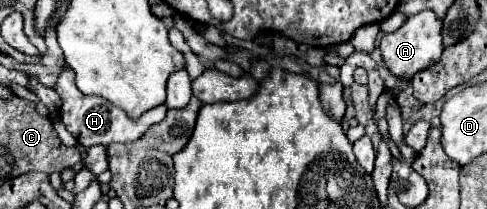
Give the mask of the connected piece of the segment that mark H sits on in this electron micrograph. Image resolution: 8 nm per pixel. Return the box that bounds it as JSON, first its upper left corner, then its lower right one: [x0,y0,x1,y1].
[55,66,167,146]

